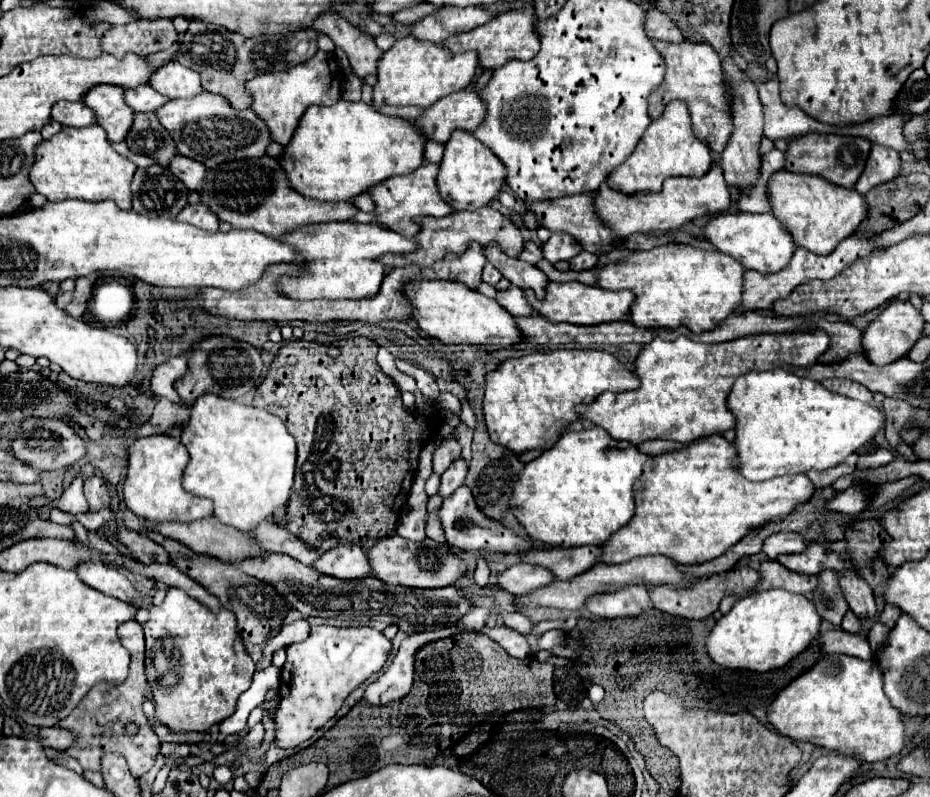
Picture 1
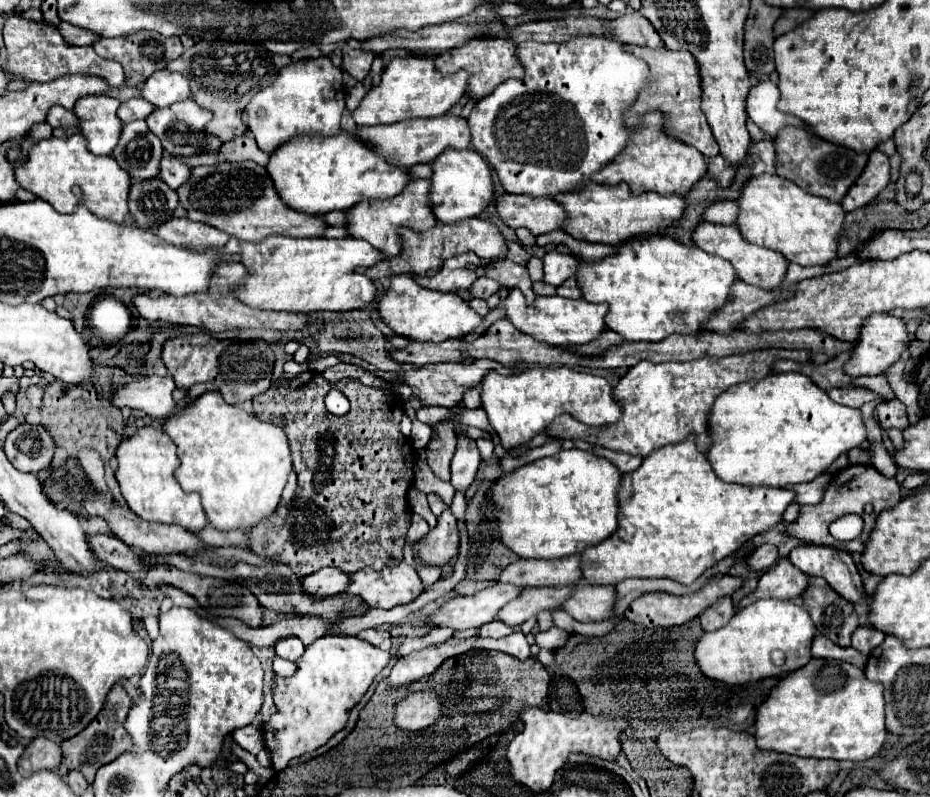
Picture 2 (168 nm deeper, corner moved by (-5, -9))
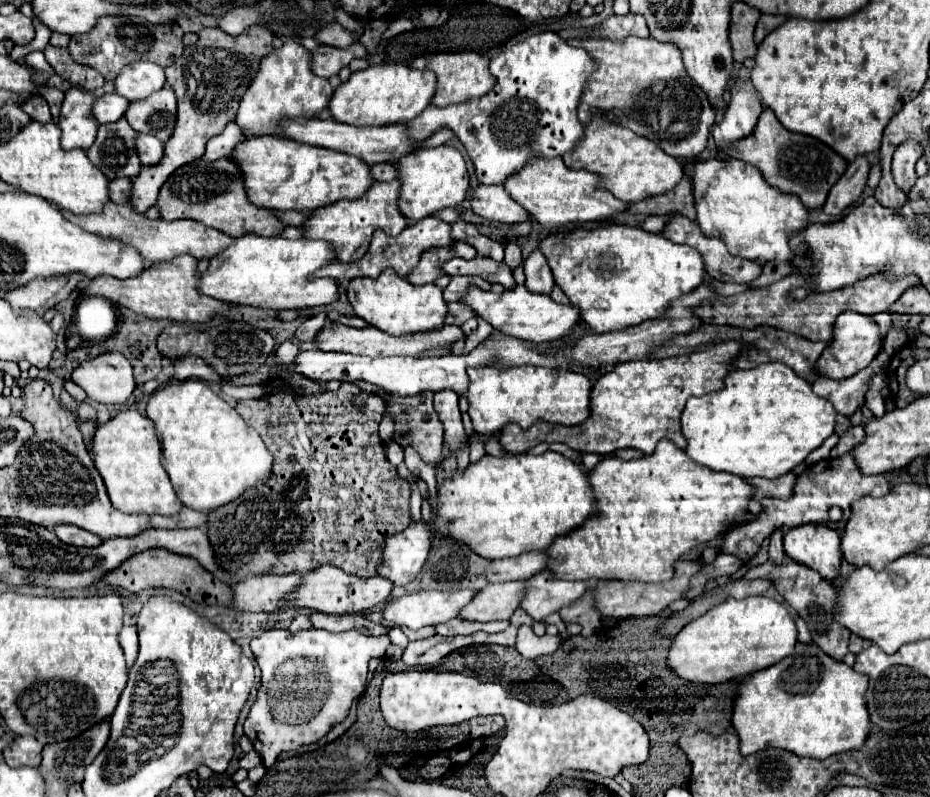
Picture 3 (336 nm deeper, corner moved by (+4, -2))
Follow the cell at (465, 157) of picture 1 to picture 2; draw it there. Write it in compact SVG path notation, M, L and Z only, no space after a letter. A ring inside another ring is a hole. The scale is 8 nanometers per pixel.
M446 149L436 157L436 161L432 161L430 183L430 207L440 223L458 223L462 219L476 217L492 201L492 175L488 163L474 149Z

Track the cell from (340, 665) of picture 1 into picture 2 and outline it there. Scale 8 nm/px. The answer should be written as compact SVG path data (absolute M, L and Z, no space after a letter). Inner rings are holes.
M328 635L310 643L296 661L296 673L280 679L274 675L272 693L276 715L262 725L264 747L270 753L272 769L282 771L290 759L316 751L346 727L348 715L366 695L374 677L388 665L390 653L358 637Z

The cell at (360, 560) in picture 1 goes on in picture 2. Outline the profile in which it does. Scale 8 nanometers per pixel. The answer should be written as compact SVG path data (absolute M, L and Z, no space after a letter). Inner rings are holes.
M324 567L308 577L300 579L300 589L312 593L312 597L332 597L344 591L348 585L348 575L334 567Z

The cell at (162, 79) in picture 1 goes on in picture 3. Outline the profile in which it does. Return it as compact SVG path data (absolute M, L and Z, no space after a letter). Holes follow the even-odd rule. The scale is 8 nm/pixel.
M133 62L115 78L115 90L127 100L143 100L165 86L165 72L155 62Z

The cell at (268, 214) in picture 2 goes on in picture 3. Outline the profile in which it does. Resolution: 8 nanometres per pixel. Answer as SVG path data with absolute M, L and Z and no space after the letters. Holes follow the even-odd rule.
M199 158L181 166L161 186L157 206L161 210L163 220L177 218L199 220L205 226L223 230L231 238L237 238L239 234L245 232L255 232L261 236L279 236L285 228L285 224L273 214L273 210L259 208L247 198L243 172L233 158L221 158L215 162Z

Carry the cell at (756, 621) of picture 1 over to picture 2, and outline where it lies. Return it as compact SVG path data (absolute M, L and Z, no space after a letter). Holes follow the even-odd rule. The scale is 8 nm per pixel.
M760 599L740 611L720 629L704 633L696 643L700 671L728 685L744 685L764 677L782 677L810 661L814 625L804 607L790 601Z

